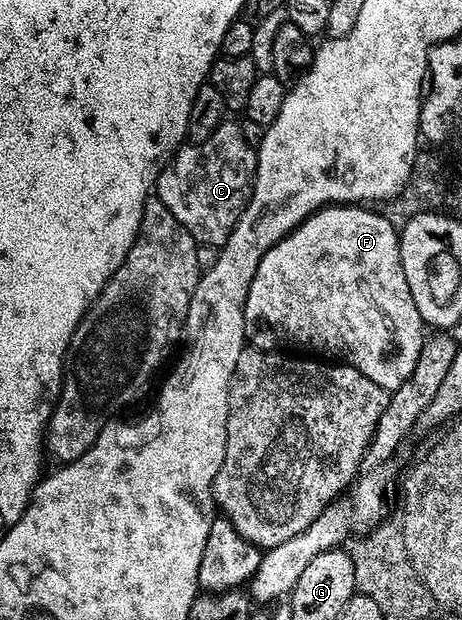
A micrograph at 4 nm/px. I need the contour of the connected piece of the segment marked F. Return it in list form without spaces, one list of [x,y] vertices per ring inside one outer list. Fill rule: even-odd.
[[[329,205],[321,207],[308,216],[300,226],[293,229],[285,239],[280,239],[262,257],[258,269],[254,273],[254,281],[250,281],[250,293],[246,297],[246,309],[244,310],[244,333],[250,340],[251,346],[259,347],[261,351],[280,351],[297,347],[297,352],[311,353],[316,357],[327,357],[332,361],[343,361],[347,366],[358,369],[370,381],[376,385],[382,385],[389,393],[397,391],[414,373],[414,365],[424,348],[426,338],[426,324],[424,318],[418,313],[418,305],[414,305],[414,297],[410,297],[410,285],[406,285],[406,273],[402,273],[402,261],[400,260],[400,237],[397,229],[386,221],[368,205]]]

